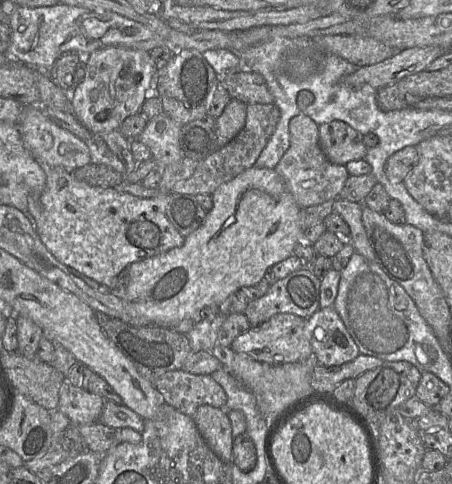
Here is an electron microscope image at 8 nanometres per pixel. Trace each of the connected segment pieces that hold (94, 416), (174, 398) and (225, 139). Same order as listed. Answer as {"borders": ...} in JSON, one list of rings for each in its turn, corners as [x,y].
{"borders":[[[[66,380],[59,390],[58,410],[68,417],[72,425],[98,422],[105,399]]],[[[183,369],[165,372],[154,383],[164,401],[176,408],[181,413],[192,417],[197,408],[202,405],[210,405],[216,408],[225,408],[227,395],[211,375],[191,374]]],[[[230,100],[222,114],[215,118],[217,150],[230,142],[244,127],[247,104]]]]}

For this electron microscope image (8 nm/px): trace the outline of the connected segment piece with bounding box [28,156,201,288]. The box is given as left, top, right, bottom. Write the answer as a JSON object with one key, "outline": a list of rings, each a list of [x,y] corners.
{"outline":[[[184,156],[161,167],[159,194],[153,198],[122,193],[114,187],[91,186],[77,180],[72,171],[63,167],[50,168],[41,195],[28,199],[28,216],[42,242],[58,261],[97,281],[103,288],[113,288],[117,286],[120,273],[133,262],[184,244],[185,237],[165,214],[167,197],[179,181],[192,175],[200,162]]]}

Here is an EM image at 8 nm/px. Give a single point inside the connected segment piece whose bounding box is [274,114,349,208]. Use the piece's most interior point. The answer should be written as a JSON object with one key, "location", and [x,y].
{"location":[311,178]}

